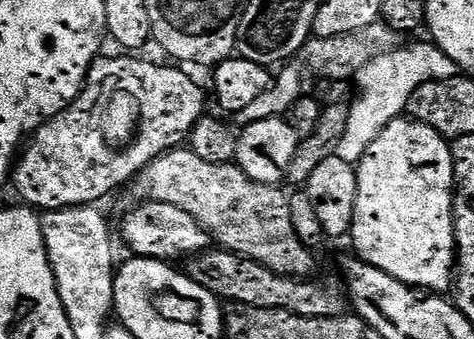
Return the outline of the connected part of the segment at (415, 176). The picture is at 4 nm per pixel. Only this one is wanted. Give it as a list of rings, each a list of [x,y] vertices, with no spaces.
[[[414,118],[392,119],[360,158],[356,180],[358,197],[350,232],[355,254],[406,285],[433,293],[447,292],[447,287],[449,290],[453,286],[454,268],[458,263],[454,222],[456,163],[452,160],[449,140]]]

